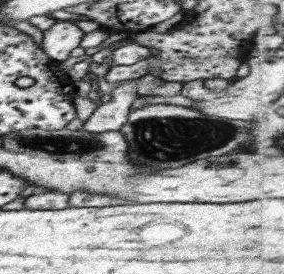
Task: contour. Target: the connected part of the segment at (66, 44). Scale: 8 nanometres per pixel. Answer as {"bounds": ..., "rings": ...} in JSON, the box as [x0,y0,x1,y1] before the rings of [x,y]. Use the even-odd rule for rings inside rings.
{"bounds":[42,21,83,63],"rings":[[[69,21],[55,22],[42,32],[42,52],[50,60],[58,63],[69,58],[69,54],[79,47],[83,31]]]}

